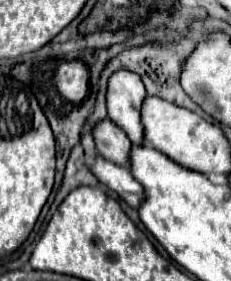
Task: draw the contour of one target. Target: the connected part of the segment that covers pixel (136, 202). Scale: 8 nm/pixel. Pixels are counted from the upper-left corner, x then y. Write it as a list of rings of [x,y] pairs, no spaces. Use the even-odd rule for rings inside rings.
[[[96,158],[96,162],[92,164],[92,172],[102,184],[114,190],[132,208],[138,208],[142,204],[142,186],[138,186],[136,178],[130,174],[128,168],[116,166],[104,158]]]

